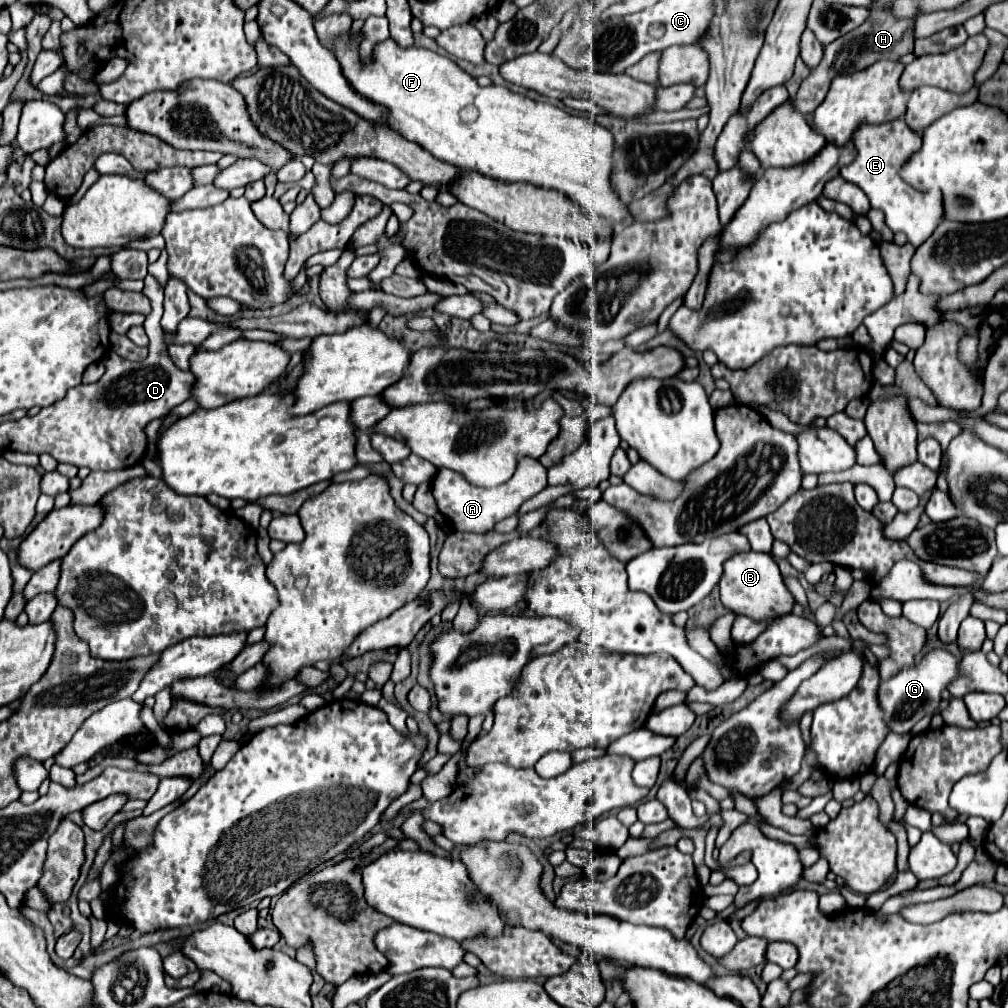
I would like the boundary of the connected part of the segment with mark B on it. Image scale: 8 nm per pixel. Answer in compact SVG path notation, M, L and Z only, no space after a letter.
M755 550L737 552L725 562L725 570L719 580L719 590L721 590L721 602L729 610L749 616L753 620L765 620L789 614L795 604L795 598L787 590L777 562L769 554Z

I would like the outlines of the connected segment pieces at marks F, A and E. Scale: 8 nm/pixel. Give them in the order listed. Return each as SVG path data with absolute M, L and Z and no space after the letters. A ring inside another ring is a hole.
M349 34L337 44L335 56L341 62L341 68L345 76L349 78L351 86L361 94L367 96L373 102L379 102L389 108L389 124L407 140L417 142L427 152L431 152L435 158L453 164L463 170L475 170L483 176L513 184L513 182L525 182L535 184L537 188L545 190L557 190L563 192L569 200L573 200L577 206L581 206L583 214L587 216L601 216L607 220L613 220L615 224L631 226L635 224L635 216L629 210L629 204L625 204L611 180L613 174L613 150L615 150L615 138L613 134L595 124L593 120L585 116L573 116L567 114L561 108L555 108L551 104L535 102L531 98L525 98L521 94L513 94L505 86L479 86L473 76L469 76L465 70L461 70L453 60L439 56L427 48L411 46L407 50L401 50L395 42L385 40L379 44L373 52L371 64L361 64L357 56L357 44L361 36L357 36L353 42Z
M531 456L517 458L515 474L507 482L493 486L493 488L481 488L481 486L467 484L467 480L459 472L453 472L447 468L439 468L431 482L431 490L435 496L437 508L449 520L449 524L459 532L469 530L469 532L477 532L477 534L485 534L499 520L513 516L525 500L529 500L531 496L541 492L545 486L547 486L547 470L543 468L543 464L539 460L535 460Z
M893 120L883 124L859 124L849 142L855 148L855 158L851 164L841 168L841 178L857 184L869 198L871 208L885 214L885 224L893 234L903 232L913 246L921 246L931 232L937 228L943 216L941 194L931 194L931 202L925 200L925 192L915 190L899 176L899 166L921 148L921 136L913 132L905 120Z

